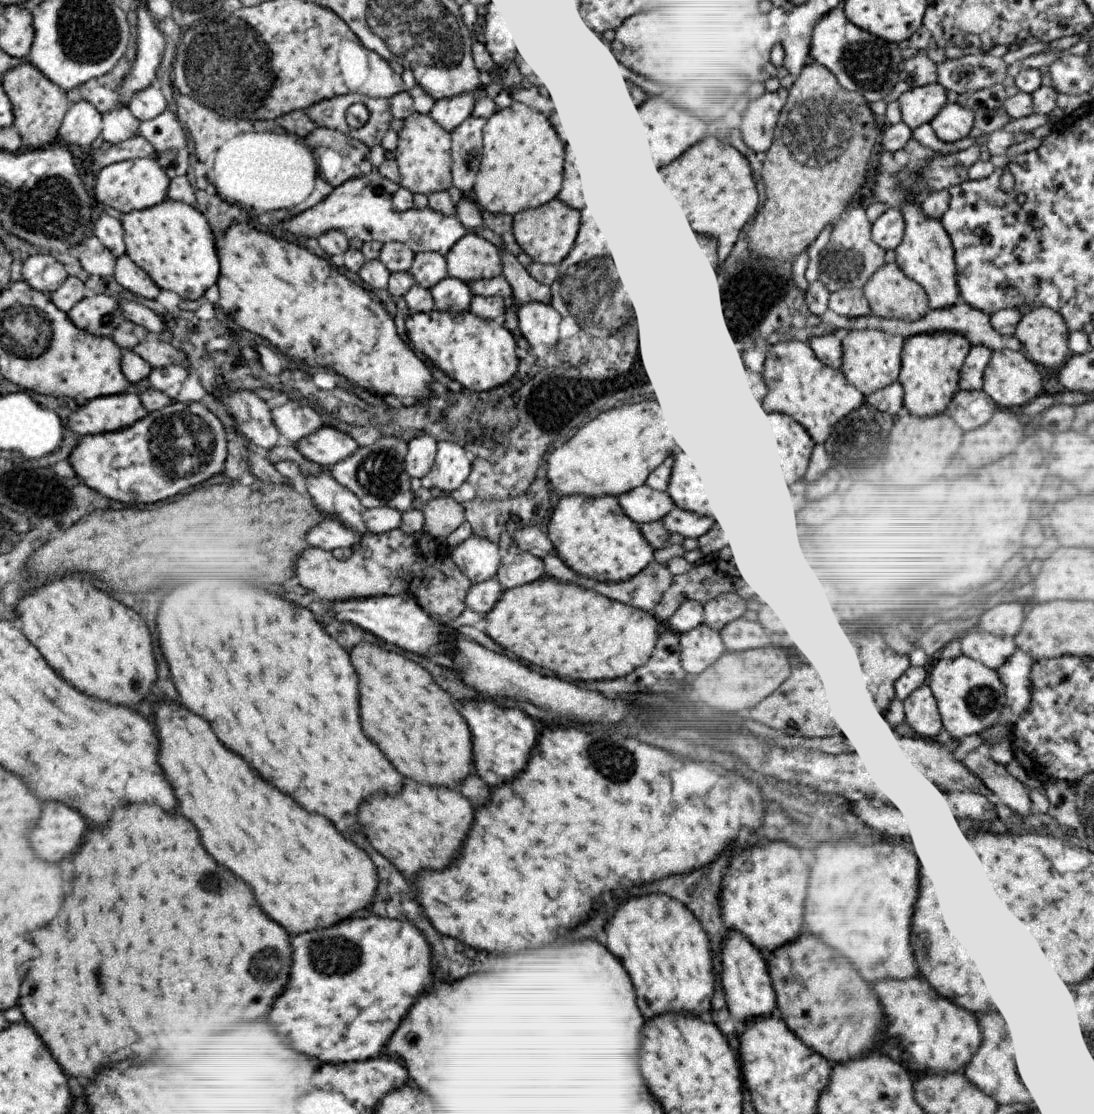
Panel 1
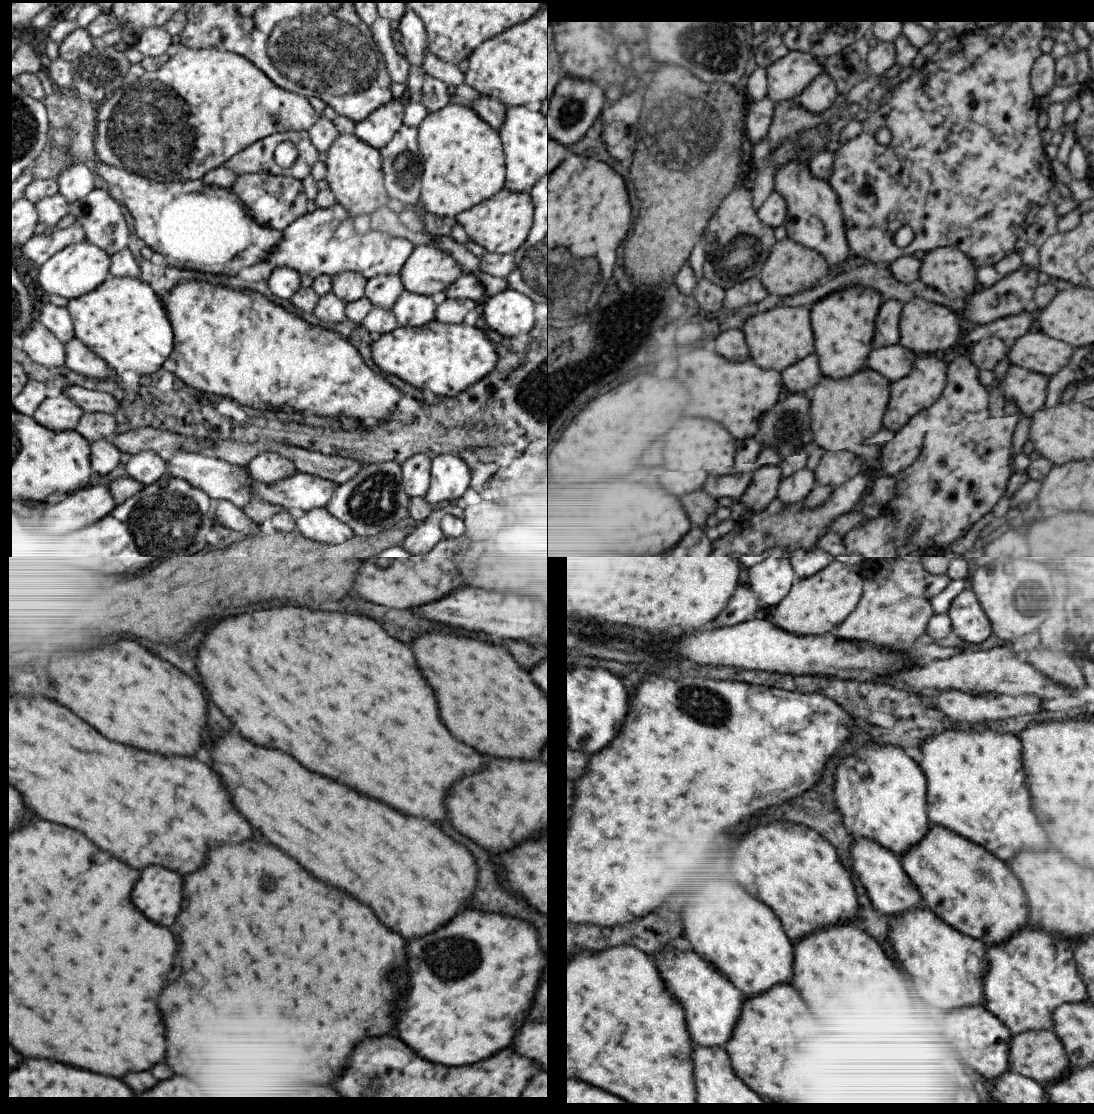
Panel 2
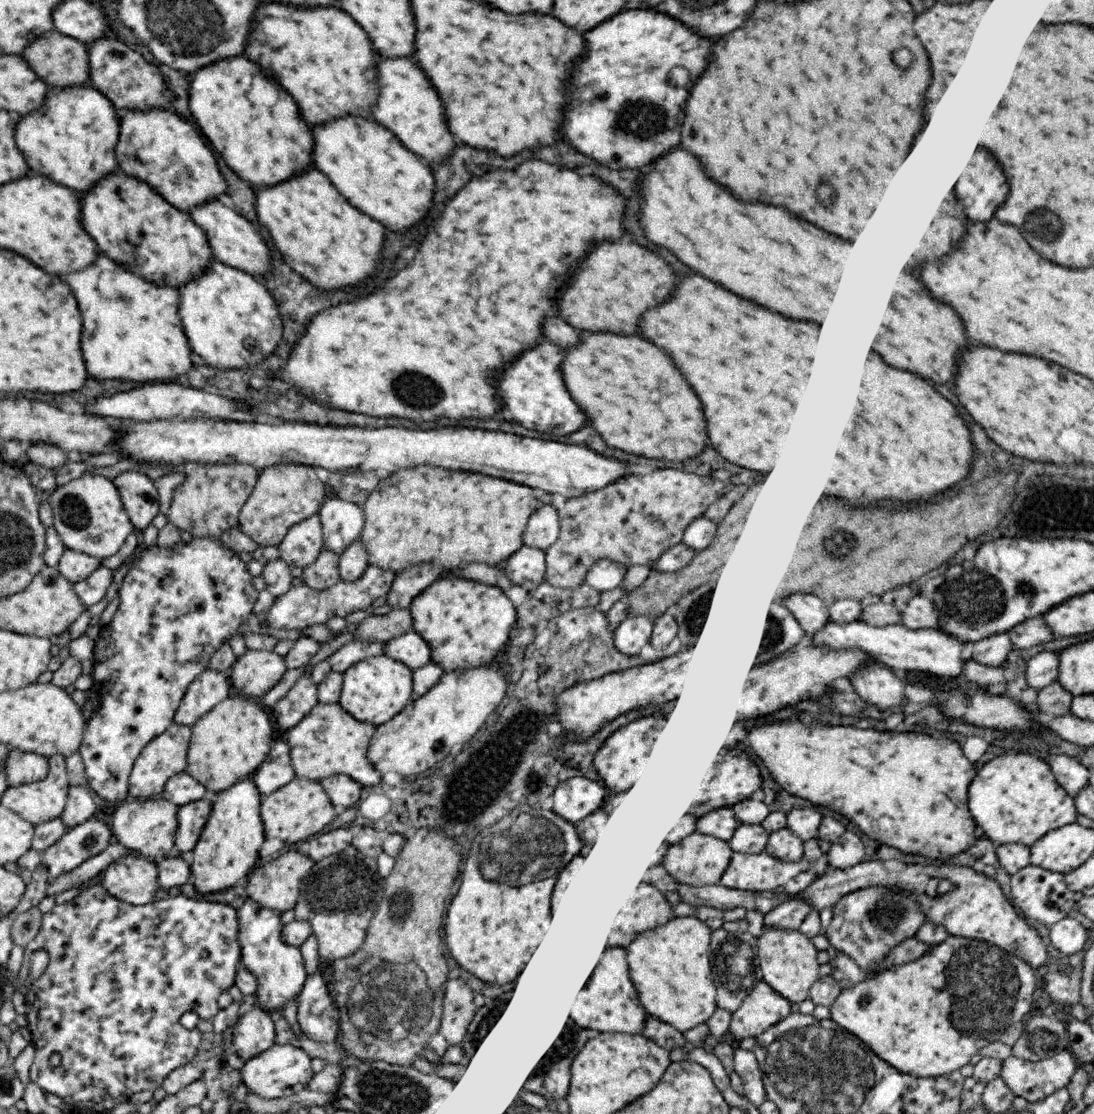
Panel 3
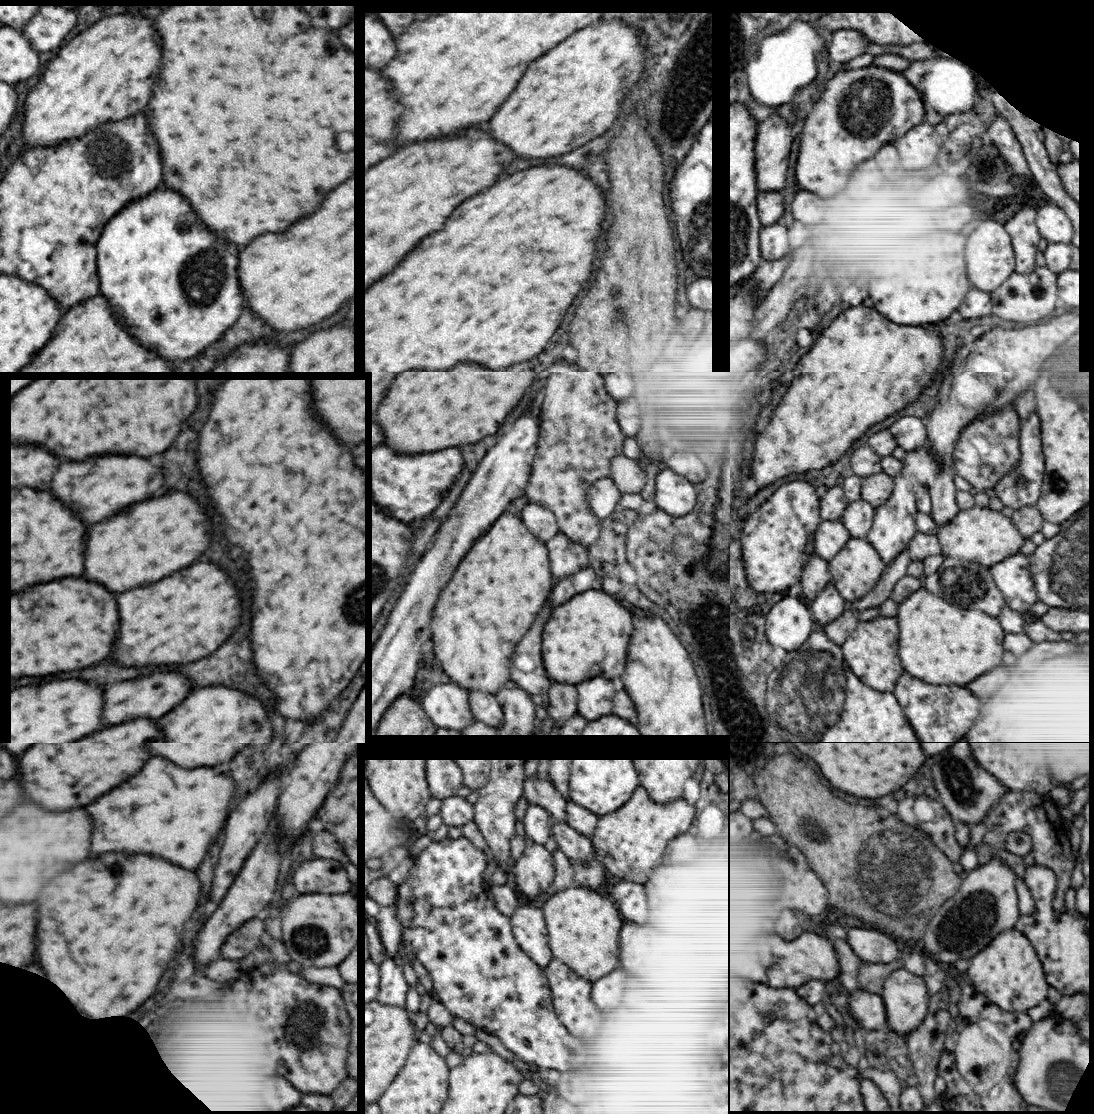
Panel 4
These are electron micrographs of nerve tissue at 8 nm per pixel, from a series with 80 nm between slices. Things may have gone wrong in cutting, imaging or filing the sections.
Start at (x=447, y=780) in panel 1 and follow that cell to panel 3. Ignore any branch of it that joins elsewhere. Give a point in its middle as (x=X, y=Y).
(x=635, y=397)

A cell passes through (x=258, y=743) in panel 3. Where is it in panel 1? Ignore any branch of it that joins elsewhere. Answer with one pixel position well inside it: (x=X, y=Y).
(x=916, y=449)

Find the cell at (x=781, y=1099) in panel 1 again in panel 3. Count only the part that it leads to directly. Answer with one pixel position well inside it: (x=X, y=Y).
(x=157, y=146)

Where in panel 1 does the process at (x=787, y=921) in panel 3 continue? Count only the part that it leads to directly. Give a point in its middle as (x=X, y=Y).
(x=363, y=208)

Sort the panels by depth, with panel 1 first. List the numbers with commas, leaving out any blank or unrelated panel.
1, 2, 4, 3

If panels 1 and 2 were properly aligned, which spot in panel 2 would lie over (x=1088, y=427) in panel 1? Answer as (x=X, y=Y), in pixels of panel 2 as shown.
(x=1017, y=356)

